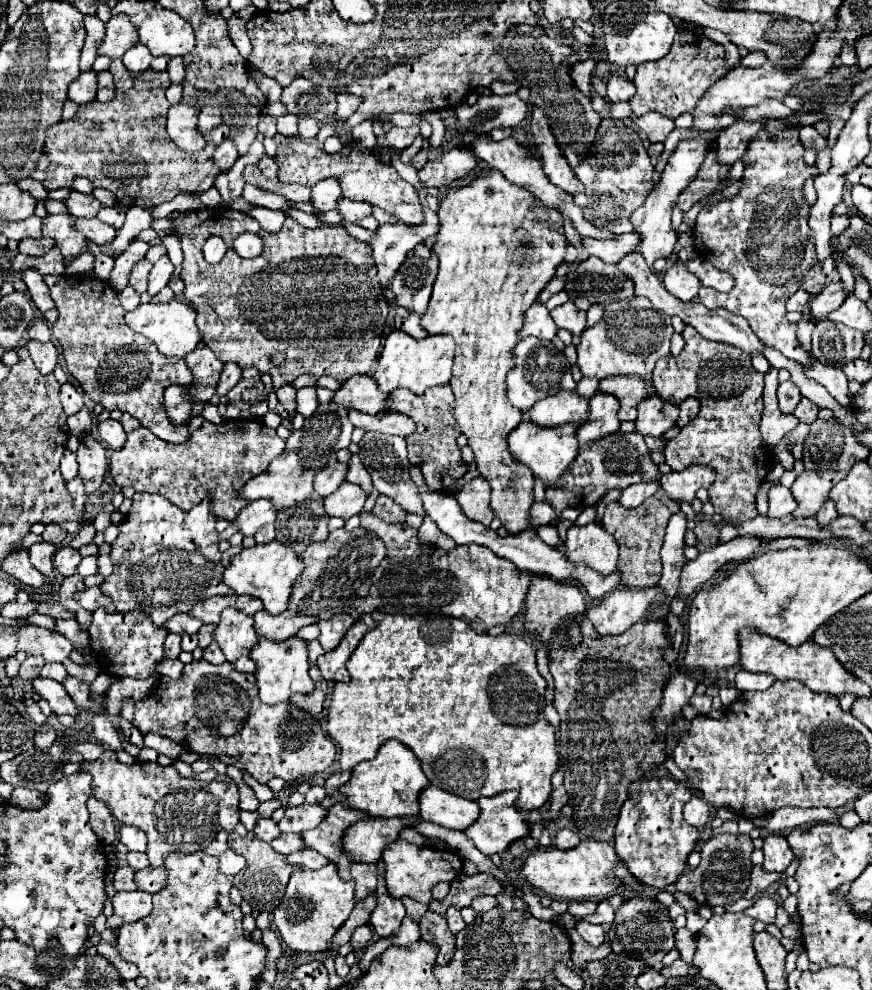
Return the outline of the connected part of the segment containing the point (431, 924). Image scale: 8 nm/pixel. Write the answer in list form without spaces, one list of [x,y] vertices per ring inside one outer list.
[[[426,912],[418,922],[418,926],[420,926],[420,938],[438,946],[436,964],[440,966],[448,964],[454,952],[454,934],[448,930],[446,918],[436,912]]]

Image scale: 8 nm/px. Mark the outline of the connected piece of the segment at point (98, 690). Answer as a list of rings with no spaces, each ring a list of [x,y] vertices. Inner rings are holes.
[[[102,672],[102,674],[100,674],[100,676],[90,684],[90,690],[92,690],[94,694],[98,694],[98,696],[104,696],[106,690],[108,690],[108,686],[110,686],[112,682],[114,682],[114,678]]]

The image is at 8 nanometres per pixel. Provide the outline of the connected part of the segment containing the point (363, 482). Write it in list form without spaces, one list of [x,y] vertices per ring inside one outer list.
[[[356,454],[352,456],[352,460],[350,460],[350,464],[348,464],[348,476],[346,476],[346,480],[358,484],[358,486],[366,492],[366,496],[370,496],[370,492],[372,492],[372,488],[374,488],[368,470],[364,468],[364,464],[360,462],[360,458],[358,458]]]

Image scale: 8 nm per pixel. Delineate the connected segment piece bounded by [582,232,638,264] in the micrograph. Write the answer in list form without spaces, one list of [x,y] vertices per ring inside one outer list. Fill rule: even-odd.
[[[634,232],[630,234],[620,234],[614,240],[594,240],[594,238],[582,238],[582,248],[604,260],[606,264],[616,264],[624,254],[636,250],[638,246],[638,236]]]

